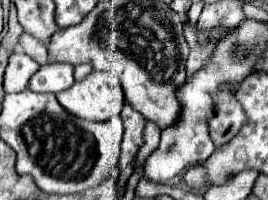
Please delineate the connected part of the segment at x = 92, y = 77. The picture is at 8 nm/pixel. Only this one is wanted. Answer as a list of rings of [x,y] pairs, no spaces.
[[[92,72],[84,80],[56,94],[60,104],[84,120],[110,120],[124,106],[124,92],[118,76],[110,72]]]

